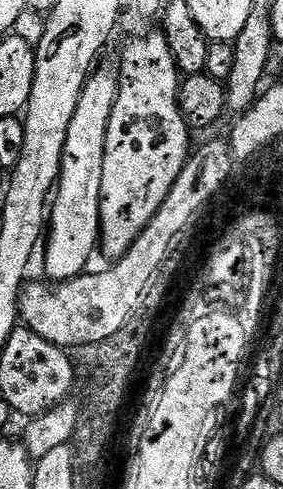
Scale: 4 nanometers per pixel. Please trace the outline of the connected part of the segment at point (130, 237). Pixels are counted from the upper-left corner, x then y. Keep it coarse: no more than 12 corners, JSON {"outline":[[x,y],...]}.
{"outline":[[164,31],[121,52],[100,251],[116,262],[191,157]]}

